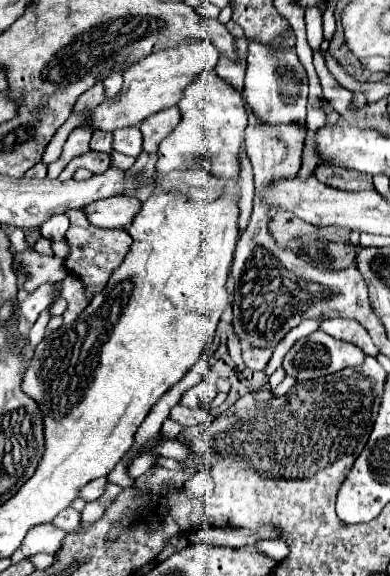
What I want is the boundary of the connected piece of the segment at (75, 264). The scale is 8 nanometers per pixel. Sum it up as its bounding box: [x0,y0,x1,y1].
[66,209,132,299]

